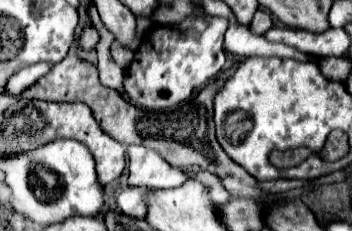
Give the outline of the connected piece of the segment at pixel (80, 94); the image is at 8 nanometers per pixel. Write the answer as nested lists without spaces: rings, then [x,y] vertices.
[[[70,54],[62,62],[54,64],[54,68],[48,72],[48,76],[42,76],[36,84],[26,88],[22,92],[22,96],[30,98],[30,100],[48,100],[48,102],[74,102],[74,100],[84,102],[92,108],[92,114],[96,116],[96,122],[100,124],[100,128],[114,140],[118,140],[122,144],[142,144],[146,148],[152,148],[154,152],[164,156],[164,160],[168,164],[172,164],[176,168],[190,168],[190,166],[198,164],[202,170],[216,174],[224,182],[224,188],[234,198],[264,198],[268,194],[258,188],[258,182],[242,166],[238,166],[224,154],[222,146],[218,144],[218,140],[214,136],[214,120],[212,120],[214,102],[212,100],[214,100],[216,92],[224,86],[224,80],[228,80],[228,76],[232,76],[232,72],[236,72],[238,64],[240,62],[236,62],[228,70],[222,70],[220,76],[214,78],[208,86],[204,86],[196,98],[184,102],[180,108],[176,108],[172,112],[148,112],[148,110],[136,108],[120,92],[102,86],[98,80],[96,66],[80,60],[74,54]]]

